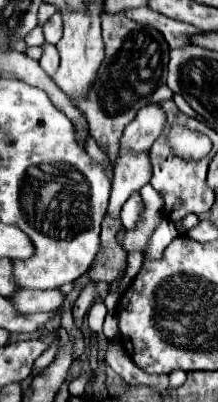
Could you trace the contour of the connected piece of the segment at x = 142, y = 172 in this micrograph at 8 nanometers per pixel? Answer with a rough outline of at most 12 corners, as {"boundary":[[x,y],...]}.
{"boundary":[[121,149],[109,215],[119,217],[127,197],[151,179],[147,153]]}

